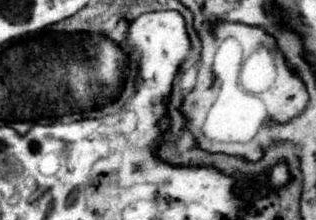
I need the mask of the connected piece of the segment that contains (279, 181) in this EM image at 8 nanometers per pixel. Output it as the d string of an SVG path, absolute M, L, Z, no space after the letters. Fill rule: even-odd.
M280 163L280 165L276 165L274 169L272 169L272 173L270 173L270 183L272 183L272 187L280 187L280 185L284 185L288 181L288 167L286 167L286 163Z

